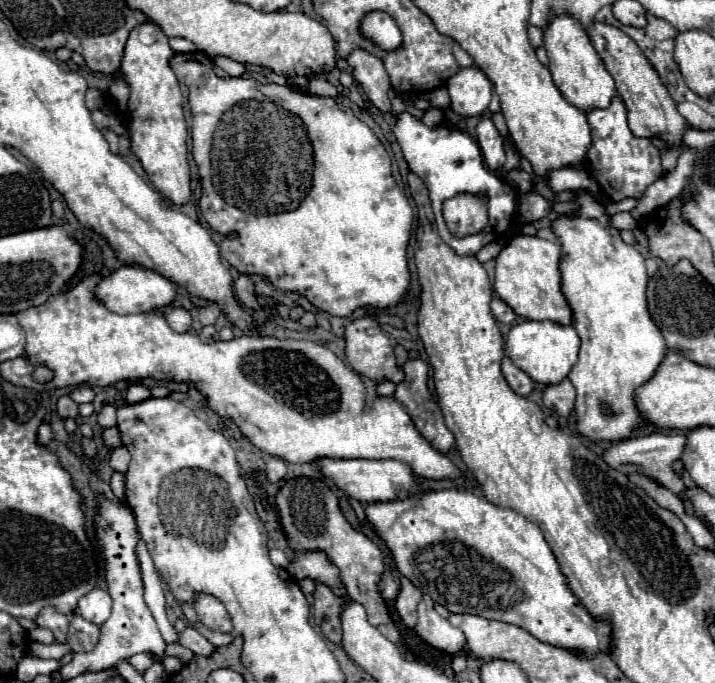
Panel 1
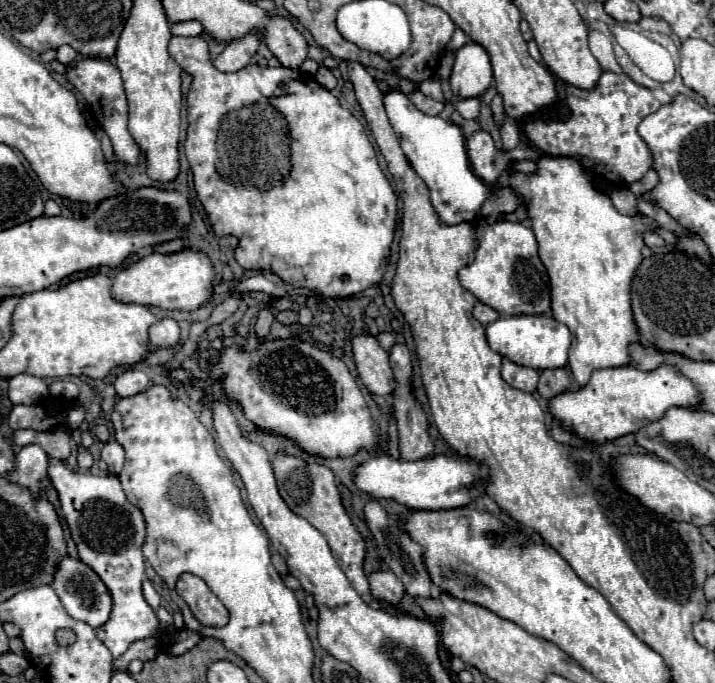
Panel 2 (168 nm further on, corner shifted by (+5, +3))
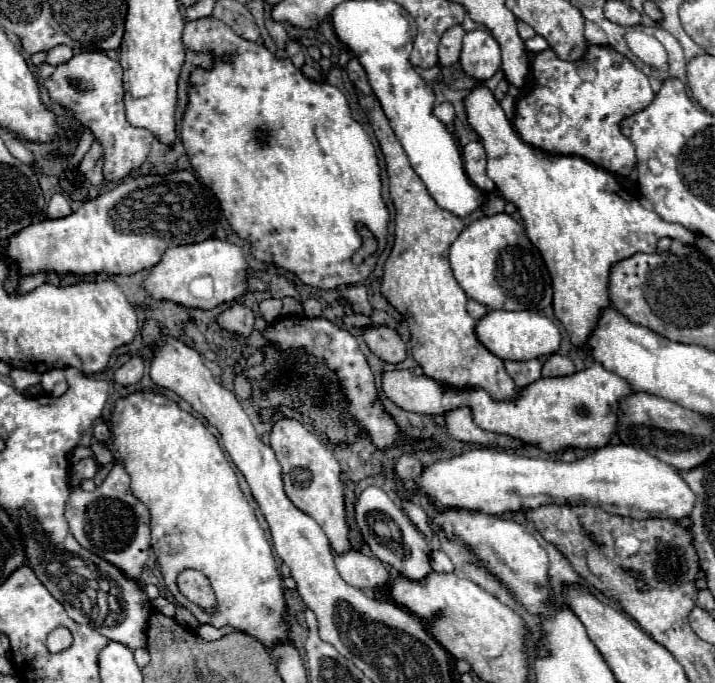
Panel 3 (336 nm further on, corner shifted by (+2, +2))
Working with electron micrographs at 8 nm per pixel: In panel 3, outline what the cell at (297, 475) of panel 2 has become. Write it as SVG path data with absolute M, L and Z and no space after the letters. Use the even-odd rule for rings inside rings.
M281 418L271 428L271 448L283 468L283 482L287 498L305 514L309 514L327 534L335 552L349 550L349 528L345 522L345 504L343 504L343 486L339 480L341 468L339 462L313 432L303 424L291 418Z

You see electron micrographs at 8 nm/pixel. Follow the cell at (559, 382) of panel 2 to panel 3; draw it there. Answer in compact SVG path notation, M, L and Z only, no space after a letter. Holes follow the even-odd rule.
M551 354L543 364L543 376L569 376L575 372L575 364L561 354Z

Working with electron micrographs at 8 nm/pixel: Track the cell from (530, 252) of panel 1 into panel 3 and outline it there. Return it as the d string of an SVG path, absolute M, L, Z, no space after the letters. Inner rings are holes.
M505 212L473 220L451 244L449 262L455 280L463 292L489 306L491 310L533 310L541 312L551 306L553 288L547 266L525 234L525 228Z

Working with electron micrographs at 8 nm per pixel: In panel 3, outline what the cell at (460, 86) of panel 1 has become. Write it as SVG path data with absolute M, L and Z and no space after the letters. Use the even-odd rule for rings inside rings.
M471 30L465 34L461 66L471 78L479 82L489 80L501 68L499 42L489 30Z

